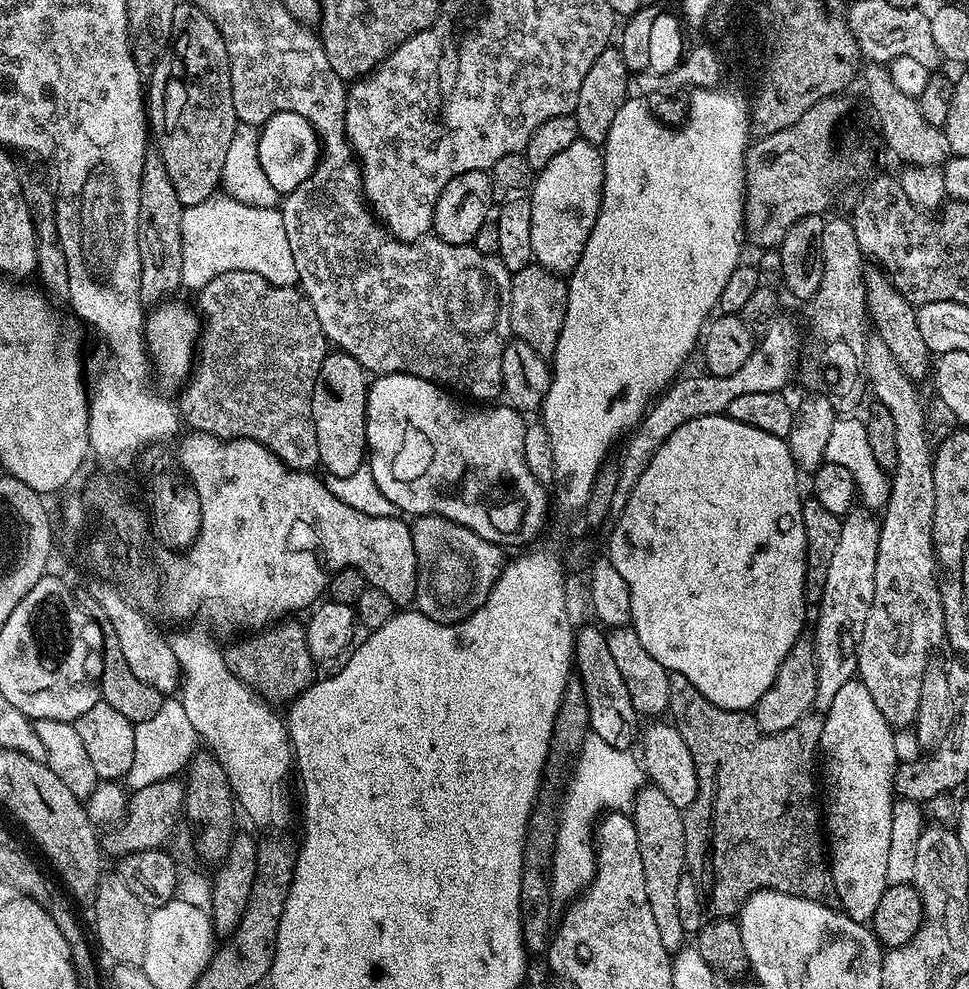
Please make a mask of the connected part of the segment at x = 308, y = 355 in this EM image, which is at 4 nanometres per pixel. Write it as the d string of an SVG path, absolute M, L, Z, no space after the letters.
M230 270L230 274L218 274L218 278L210 278L210 282L206 282L206 286L202 286L195 293L195 296L197 304L195 304L195 307L198 309L202 327L196 359L186 383L181 387L185 388L180 392L180 400L178 399L178 411L183 423L191 431L205 432L218 437L219 440L253 440L258 442L270 449L287 468L295 468L297 472L307 472L315 469L319 465L320 459L318 458L318 438L314 434L312 391L316 385L316 376L320 373L320 363L328 355L330 345L324 337L322 326L318 322L318 314L314 314L314 310L308 299L305 298L304 293L296 288L274 286L270 282L266 282L266 278L262 278L253 272Z

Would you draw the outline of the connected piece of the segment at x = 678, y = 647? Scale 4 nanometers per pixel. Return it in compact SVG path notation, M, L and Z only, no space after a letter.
M727 414L700 417L678 427L660 446L650 459L646 470L638 478L637 485L626 502L620 516L615 517L612 533L608 536L608 561L622 574L626 581L626 590L630 592L630 610L632 618L630 627L638 634L646 651L669 672L677 672L690 678L694 686L714 706L746 712L755 709L758 698L770 690L778 674L778 666L790 654L790 650L801 639L804 628L804 579L808 565L806 550L806 530L802 526L802 495L796 485L798 469L788 449L785 437L766 434L766 430L754 430L746 422L734 422Z

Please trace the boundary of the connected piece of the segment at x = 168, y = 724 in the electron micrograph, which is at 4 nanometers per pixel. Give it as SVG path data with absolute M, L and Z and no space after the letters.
M166 698L155 716L136 724L134 744L134 762L128 771L126 784L136 791L179 775L197 751L198 737L180 700Z

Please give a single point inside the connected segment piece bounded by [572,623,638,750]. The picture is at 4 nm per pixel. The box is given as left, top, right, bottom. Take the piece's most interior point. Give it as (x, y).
(611, 716)

